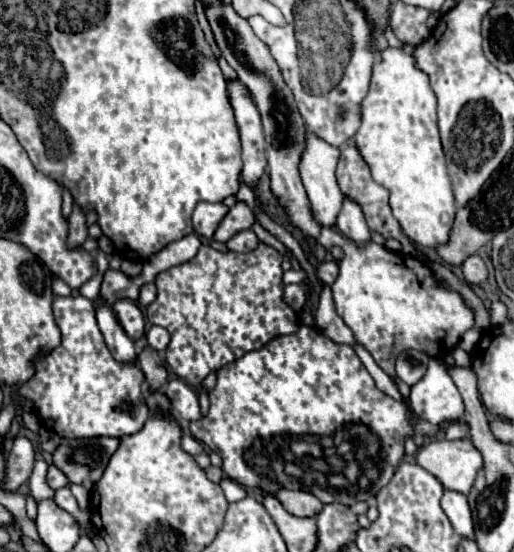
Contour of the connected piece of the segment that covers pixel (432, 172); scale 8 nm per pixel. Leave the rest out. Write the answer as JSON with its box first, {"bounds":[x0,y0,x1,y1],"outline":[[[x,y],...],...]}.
{"bounds":[354,44,456,248],"outline":[[[404,44],[400,48],[384,48],[374,64],[372,82],[366,98],[360,104],[360,128],[354,134],[354,144],[362,158],[370,166],[372,178],[390,192],[390,208],[400,228],[408,238],[420,246],[436,248],[448,240],[448,232],[456,214],[456,200],[452,196],[450,176],[446,170],[446,160],[440,144],[438,118],[436,118],[436,96],[430,90],[428,76],[416,66],[414,58],[416,44]]]}

